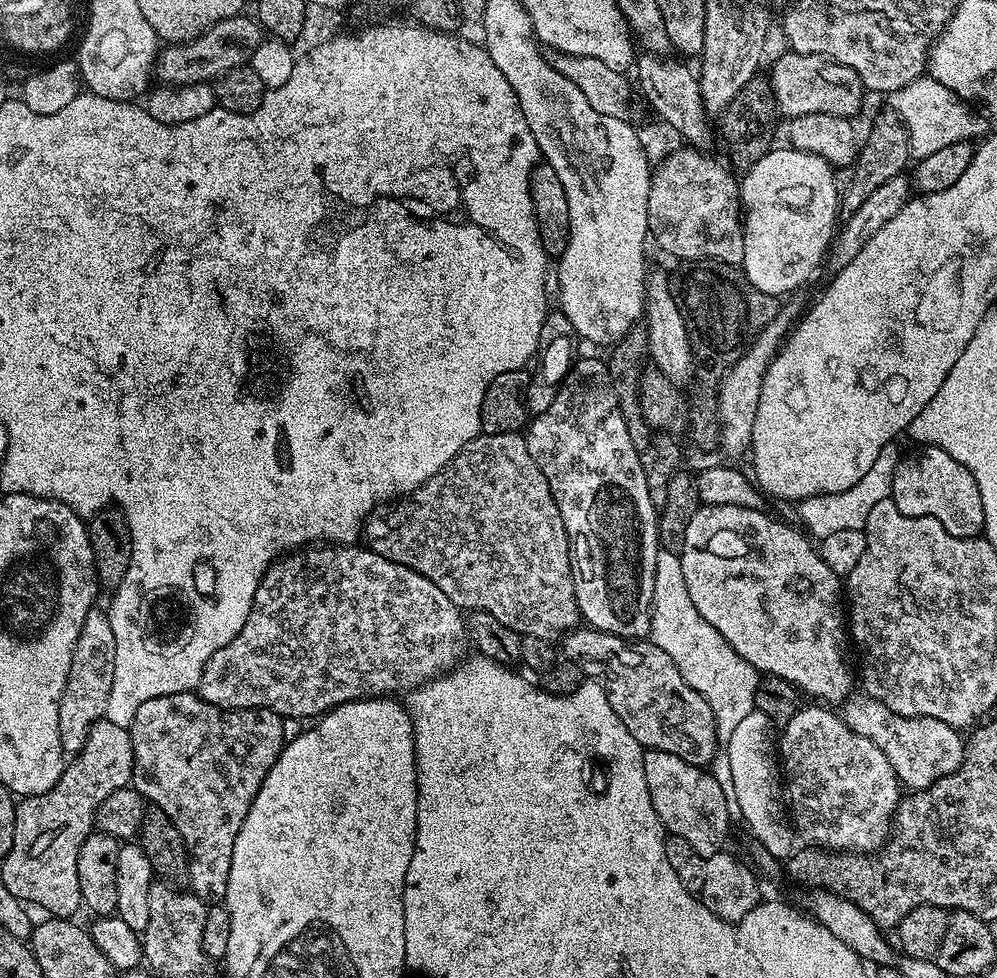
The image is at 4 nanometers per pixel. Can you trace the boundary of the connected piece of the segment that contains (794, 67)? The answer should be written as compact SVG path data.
M784 50L784 53L772 64L772 73L770 73L772 89L776 106L781 117L791 118L793 116L805 116L806 114L830 114L831 116L843 116L845 118L855 117L855 112L864 104L866 89L864 84L858 78L850 66L840 64L837 60L829 60L827 56L818 54L806 54Z

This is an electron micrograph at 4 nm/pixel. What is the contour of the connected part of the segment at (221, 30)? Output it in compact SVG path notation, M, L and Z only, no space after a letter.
M251 15L231 16L210 26L198 38L187 42L172 42L159 53L158 76L165 85L206 84L230 71L247 65L258 49L262 39L262 28Z

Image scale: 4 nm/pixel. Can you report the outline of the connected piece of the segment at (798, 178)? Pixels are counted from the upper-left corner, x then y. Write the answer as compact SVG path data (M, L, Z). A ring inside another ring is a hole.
M791 146L773 147L765 156L743 173L740 185L742 223L744 225L744 277L758 290L777 298L783 292L800 288L812 276L816 267L821 267L827 257L832 237L838 228L838 190L832 181L833 165L827 164L809 152Z

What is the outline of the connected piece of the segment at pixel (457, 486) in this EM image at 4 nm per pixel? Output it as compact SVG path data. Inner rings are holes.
M507 432L506 434L494 434L493 436L485 436L483 434L476 436L434 478L427 480L422 487L416 489L416 491L411 493L407 499L392 507L396 506L397 508L392 508L389 512L377 510L364 521L362 536L366 541L367 547L371 548L372 551L377 552L378 554L382 554L382 558L390 558L390 562L398 562L402 566L406 566L410 570L414 570L418 574L422 574L426 578L430 578L430 582L434 582L434 586L438 586L438 590L442 590L442 594L446 594L446 598L450 598L450 602L454 602L457 608L461 610L486 610L490 614L494 614L494 618L498 618L498 622L502 622L502 626L510 626L510 630L520 633L521 637L536 636L540 640L546 641L551 641L553 639L552 636L557 636L557 638L563 637L565 634L573 631L573 629L581 623L582 617L580 614L580 608L576 605L576 587L574 586L574 578L572 577L572 553L568 542L568 531L562 522L562 514L554 502L554 494L550 490L550 486L546 482L546 478L542 474L542 470L538 466L538 462L534 462L534 458L530 454L527 439L525 439L520 432Z

